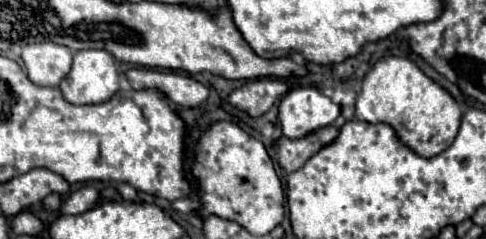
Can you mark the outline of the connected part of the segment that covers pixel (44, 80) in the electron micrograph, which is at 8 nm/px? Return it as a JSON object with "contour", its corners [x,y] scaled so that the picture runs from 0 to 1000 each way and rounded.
{"contour":[[[111,176],[53,184],[45,201],[45,251],[58,293],[58,326],[78,360],[119,360],[119,343],[144,301],[148,209],[136,192],[111,192]]]}

